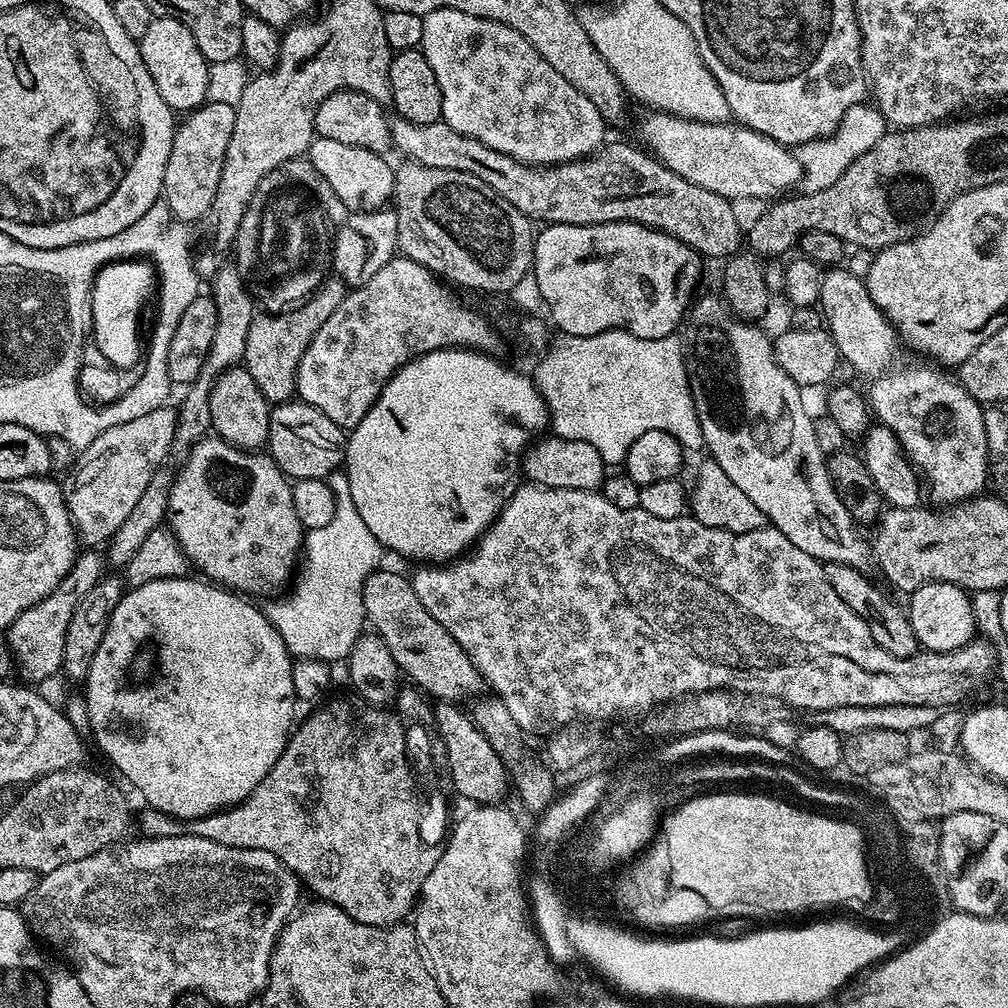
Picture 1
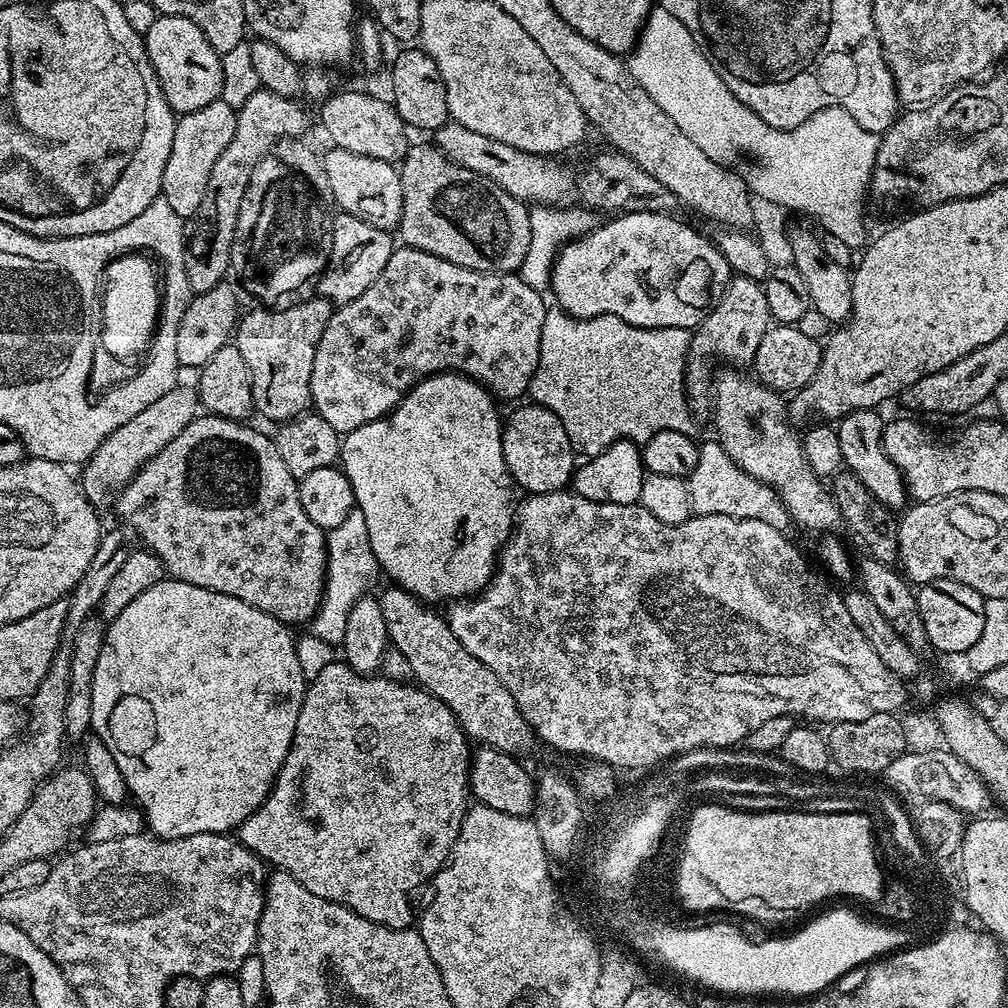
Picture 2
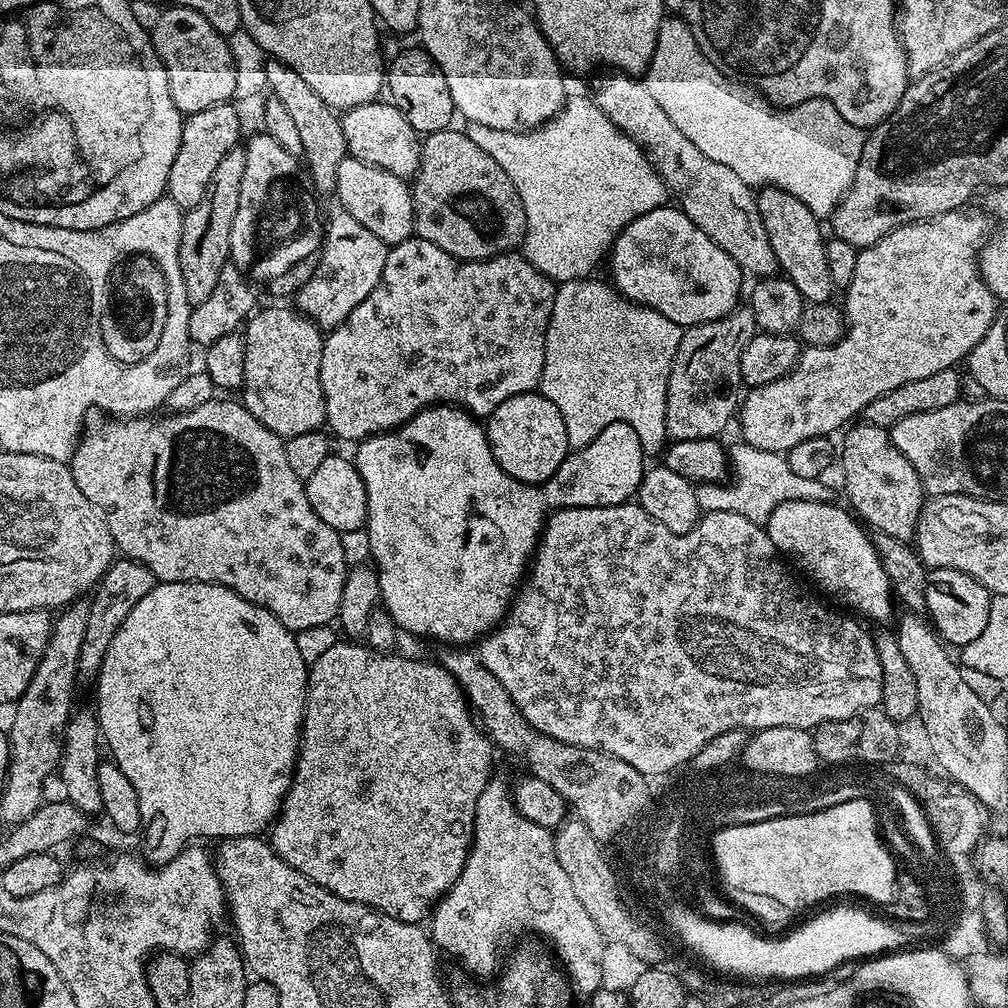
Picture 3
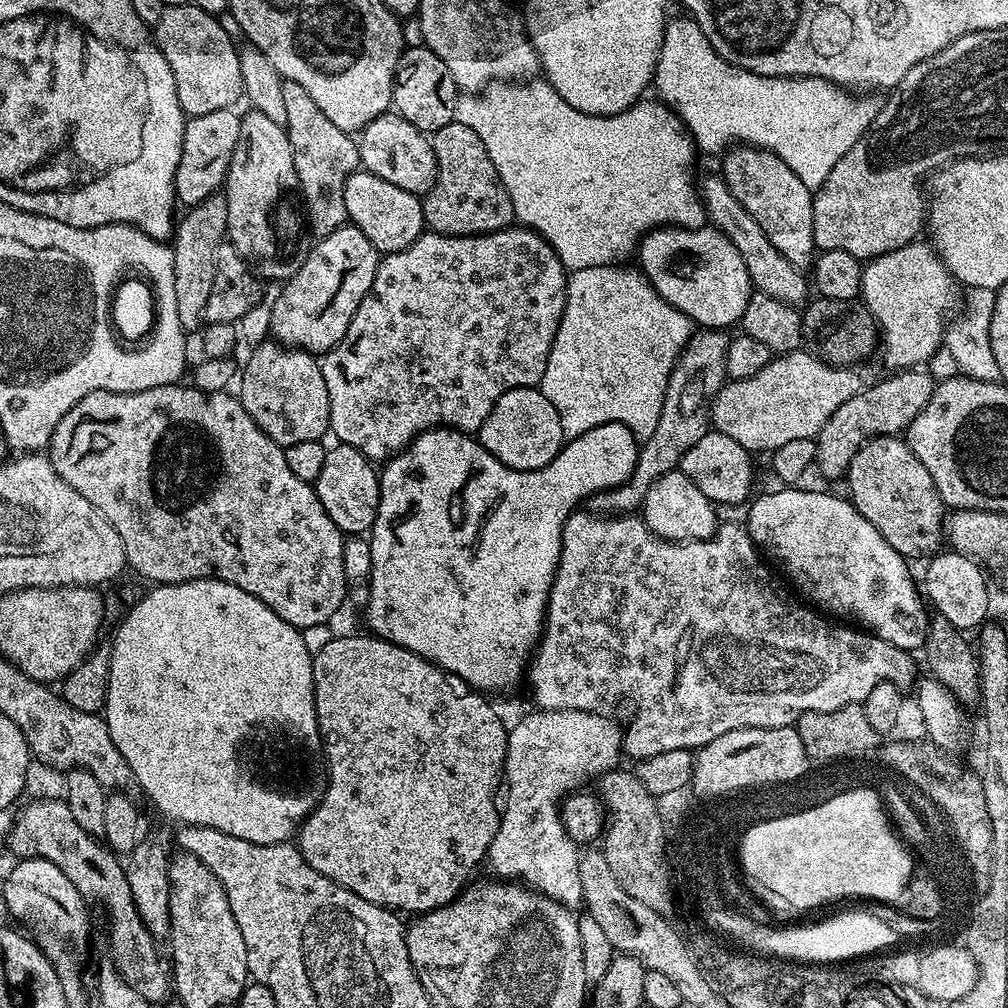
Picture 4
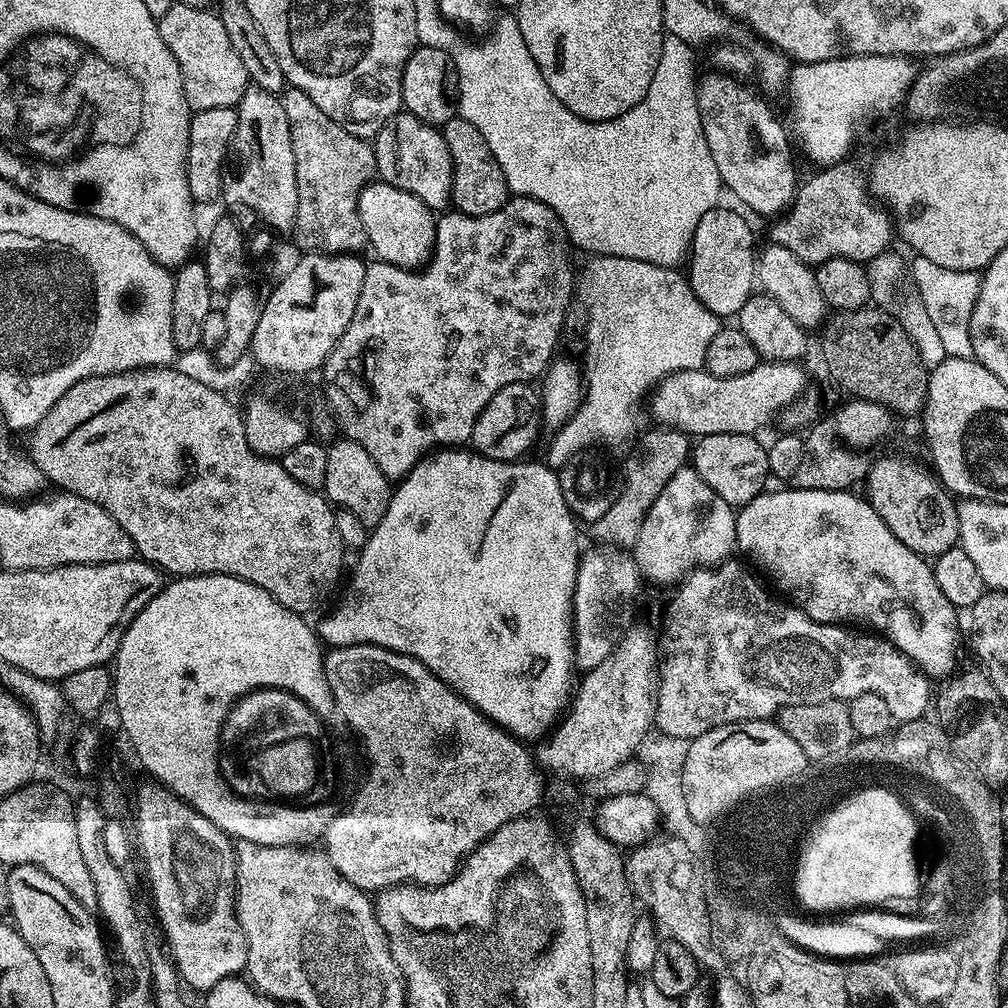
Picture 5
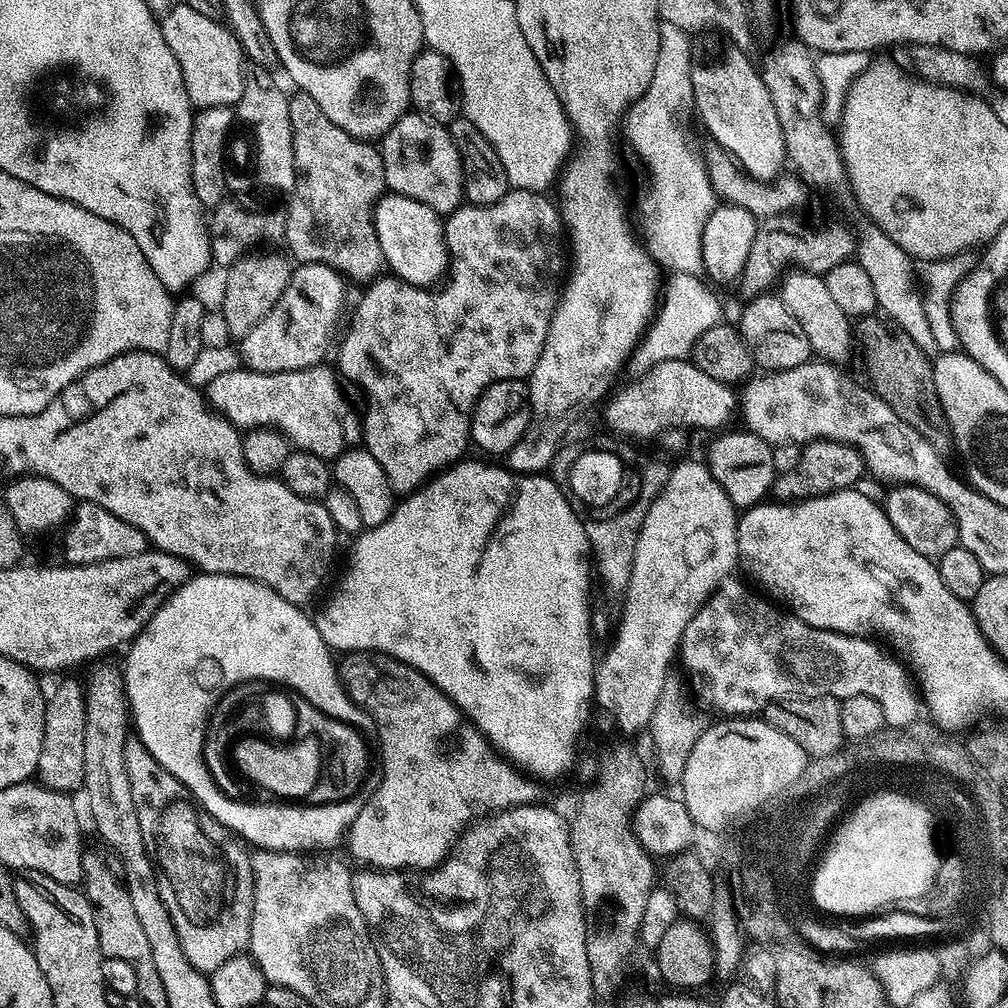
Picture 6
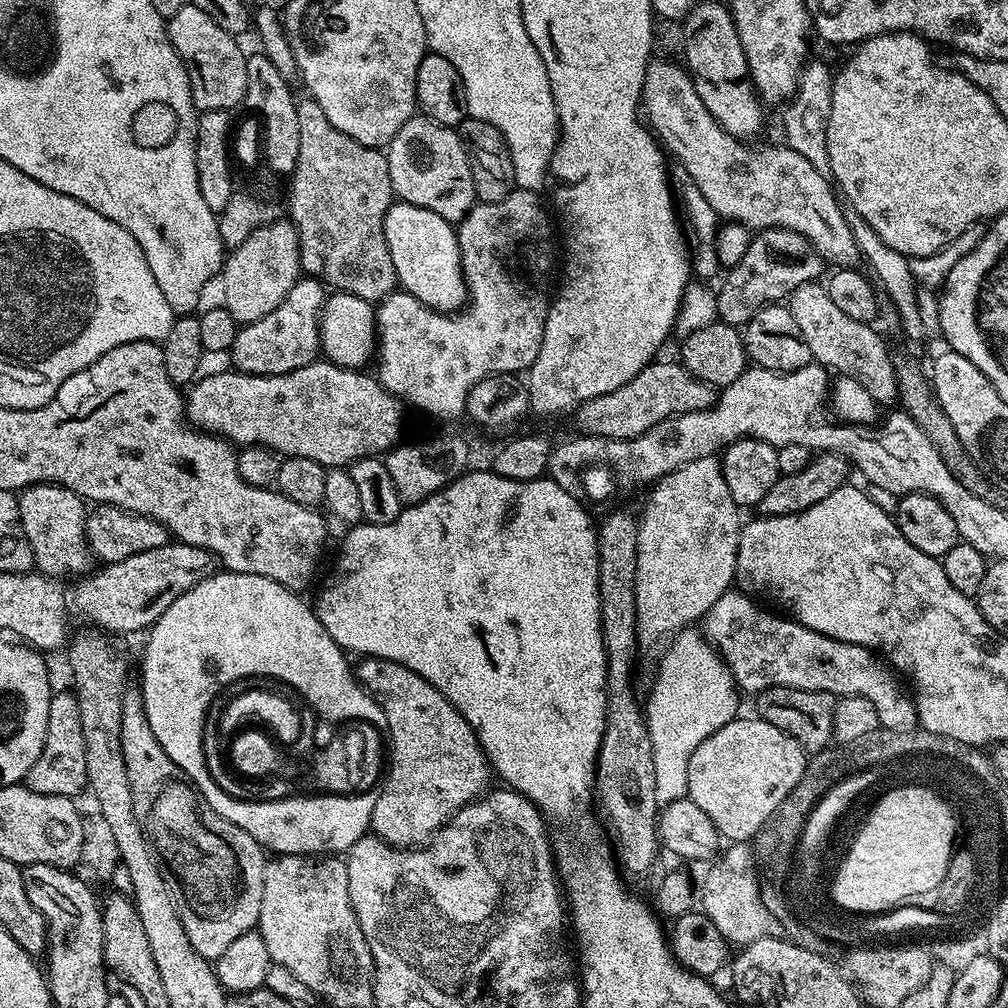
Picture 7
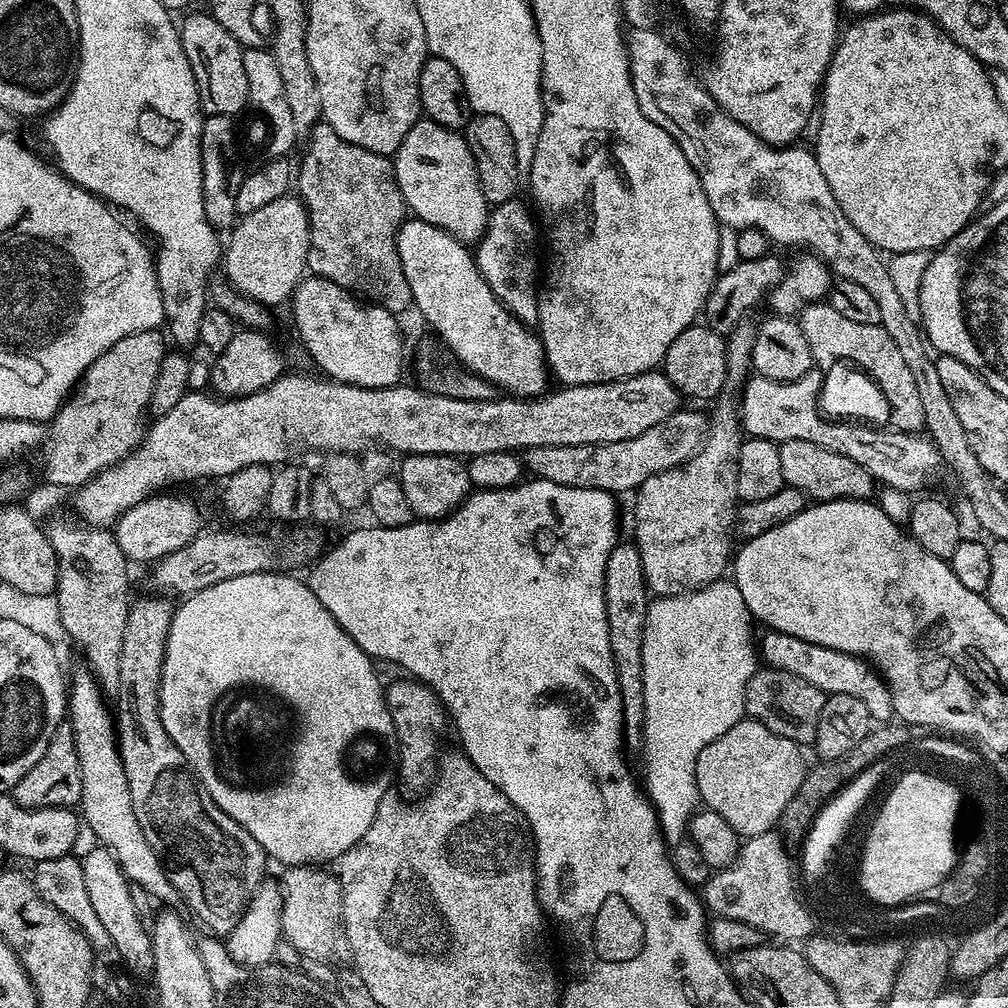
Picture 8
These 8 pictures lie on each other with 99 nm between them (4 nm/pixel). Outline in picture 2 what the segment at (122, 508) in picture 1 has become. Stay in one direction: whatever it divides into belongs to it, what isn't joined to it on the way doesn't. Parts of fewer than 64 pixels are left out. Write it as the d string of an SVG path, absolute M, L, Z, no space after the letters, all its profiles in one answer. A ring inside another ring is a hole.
M177 386L170 390L170 394L162 394L158 402L146 406L146 410L130 418L130 422L122 422L122 426L118 426L114 434L107 436L94 455L89 458L88 463L83 465L81 472L84 473L79 473L80 486L84 489L84 496L92 507L97 510L103 509L108 492L115 493L125 488L138 475L141 466L150 462L150 458L154 458L154 454L161 452L167 444L174 442L174 438L178 438L178 434L186 430L188 423L196 419L200 411L197 389Z

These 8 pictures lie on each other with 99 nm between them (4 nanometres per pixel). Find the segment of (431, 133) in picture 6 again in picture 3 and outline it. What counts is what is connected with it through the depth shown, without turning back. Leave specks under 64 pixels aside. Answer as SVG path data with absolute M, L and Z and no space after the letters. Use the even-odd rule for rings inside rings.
M377 98L362 106L354 106L340 116L348 156L370 166L378 166L394 174L399 180L411 181L420 165L421 137L414 130L414 126L406 122L406 114L402 114L402 110L395 108L391 102L384 101L383 104L382 101L383 99Z

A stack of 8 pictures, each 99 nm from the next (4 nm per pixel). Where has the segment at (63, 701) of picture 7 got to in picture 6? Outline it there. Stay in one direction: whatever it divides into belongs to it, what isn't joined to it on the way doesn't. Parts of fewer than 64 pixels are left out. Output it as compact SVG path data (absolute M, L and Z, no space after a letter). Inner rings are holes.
M75 675L63 677L55 697L44 705L44 733L42 734L42 754L38 754L36 776L45 788L56 792L71 793L71 788L79 789L86 774L86 695L85 685L75 680Z

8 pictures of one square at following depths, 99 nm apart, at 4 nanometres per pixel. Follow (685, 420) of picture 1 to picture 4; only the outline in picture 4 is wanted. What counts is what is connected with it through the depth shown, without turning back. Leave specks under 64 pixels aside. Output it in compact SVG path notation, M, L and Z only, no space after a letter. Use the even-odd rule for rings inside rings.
M619 263L607 264L606 266L586 266L575 269L568 277L566 306L562 310L562 322L558 326L558 334L554 334L554 346L550 346L550 358L546 362L546 370L538 385L541 394L550 398L554 410L558 410L558 418L562 418L562 430L565 437L568 438L586 434L586 430L594 430L594 426L602 426L606 422L622 422L634 433L637 441L648 440L650 434L654 434L654 429L658 427L658 418L662 414L662 402L672 368L676 365L676 359L680 357L680 351L688 345L688 339L694 331L692 319L682 310L672 306L666 298L662 298L642 271L635 267L633 267L634 269L620 267L624 266Z

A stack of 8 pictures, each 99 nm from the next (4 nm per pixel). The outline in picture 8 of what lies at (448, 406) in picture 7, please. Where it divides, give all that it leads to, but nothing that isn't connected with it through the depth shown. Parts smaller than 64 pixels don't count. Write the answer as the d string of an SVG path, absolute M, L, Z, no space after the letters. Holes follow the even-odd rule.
M520 198L507 200L506 202L495 205L495 207L489 211L488 225L486 226L486 230L484 231L483 236L480 237L478 243L475 245L474 255L476 258L476 265L482 274L482 278L490 286L490 290L493 292L493 294L496 295L497 299L500 300L500 303L506 306L508 312L510 312L512 316L519 318L525 325L532 326L535 325L538 321L538 306L536 305L538 299L538 276L536 280L536 263L538 263L540 260L540 252L538 249L536 249L536 224L538 228L538 220L534 215L533 209L529 207L529 205L528 209L527 206L523 204L522 200L523 199Z

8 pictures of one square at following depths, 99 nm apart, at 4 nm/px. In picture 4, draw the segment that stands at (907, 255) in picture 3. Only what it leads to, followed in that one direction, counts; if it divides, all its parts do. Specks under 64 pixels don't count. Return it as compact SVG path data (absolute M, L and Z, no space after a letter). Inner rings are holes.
M913 242L893 252L875 256L864 264L864 277L860 287L862 303L880 329L884 364L888 370L912 370L927 365L928 359L942 347L946 319L944 308L957 307L956 288L958 282L948 272L948 267L932 247L931 243ZM808 350L783 353L750 378L728 380L710 405L711 423L747 452L771 454L785 442L819 434L830 422L830 414L865 387L856 371L852 366L828 364Z

